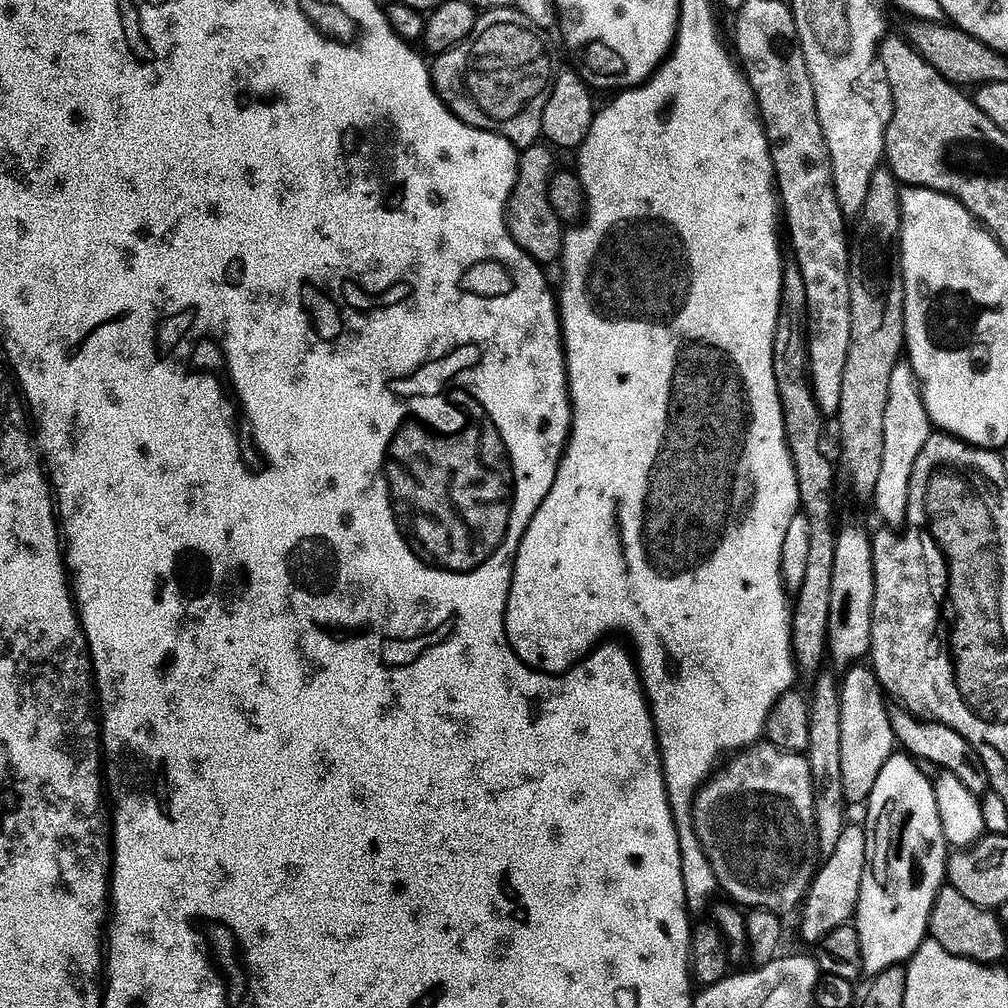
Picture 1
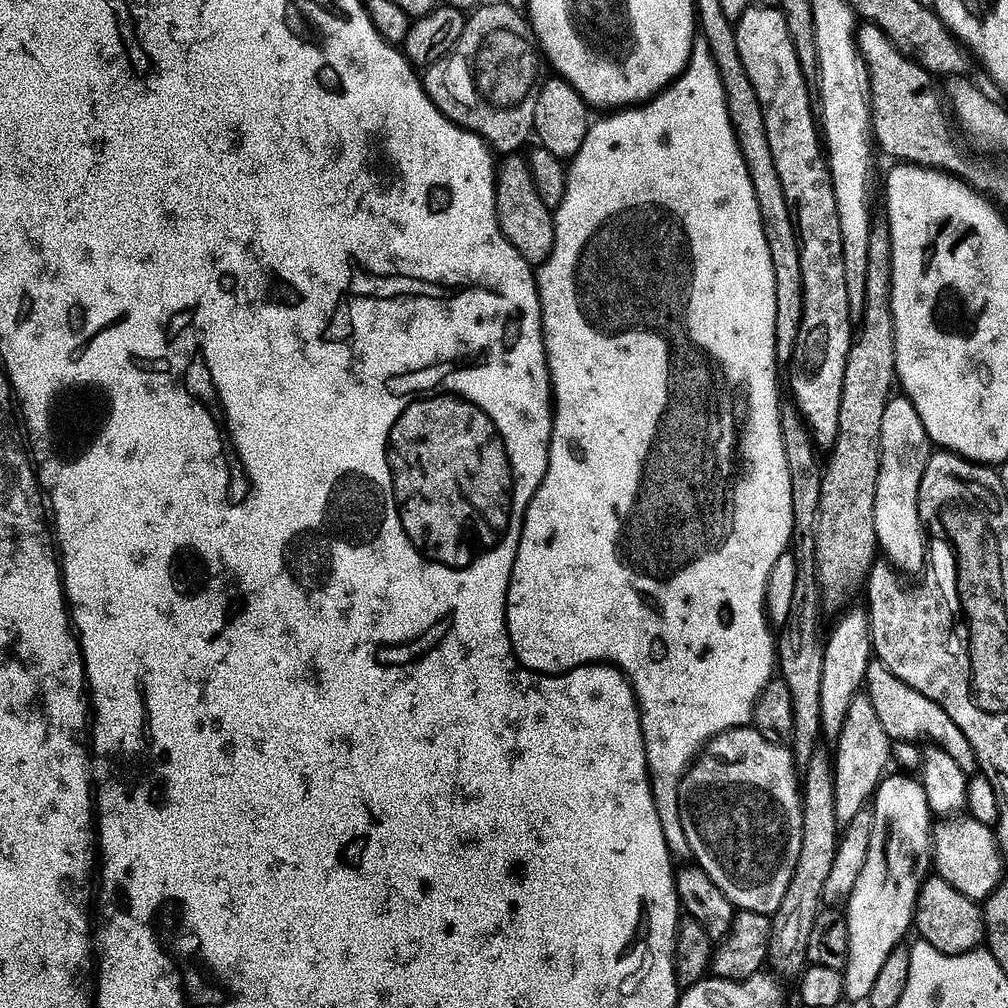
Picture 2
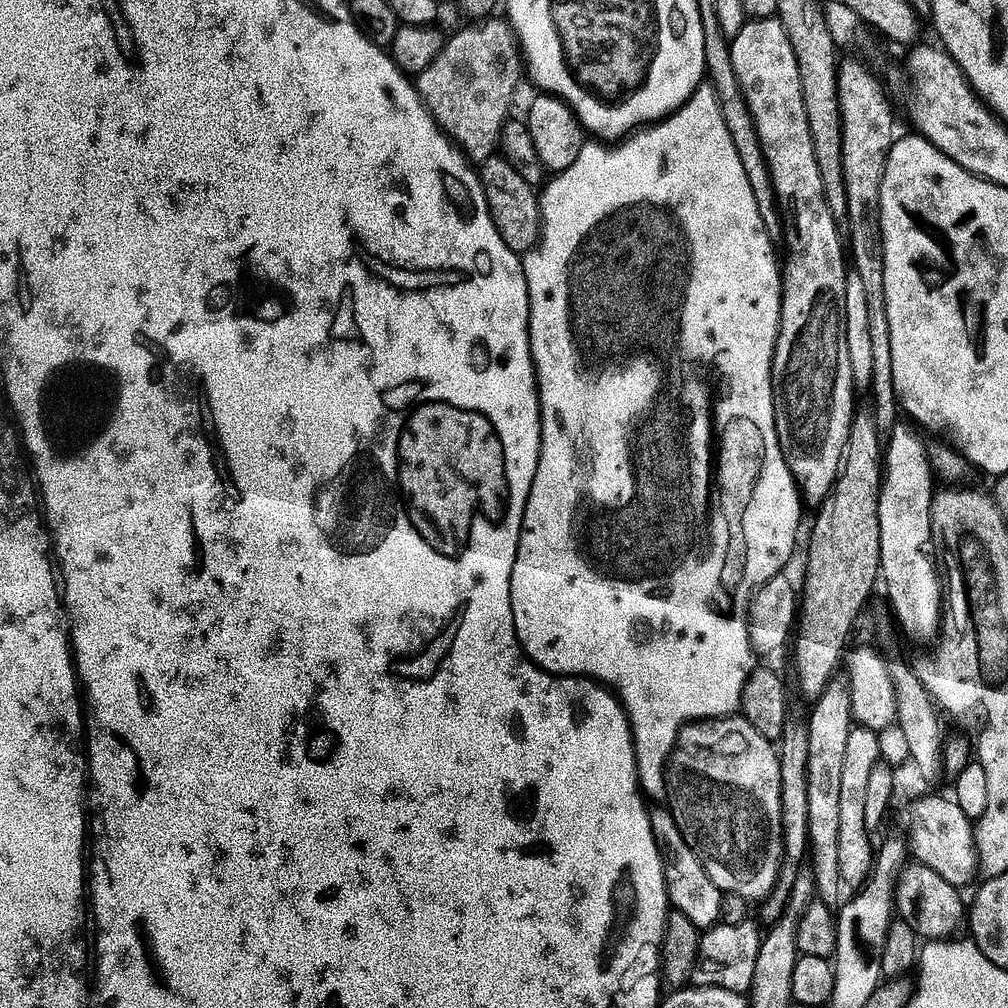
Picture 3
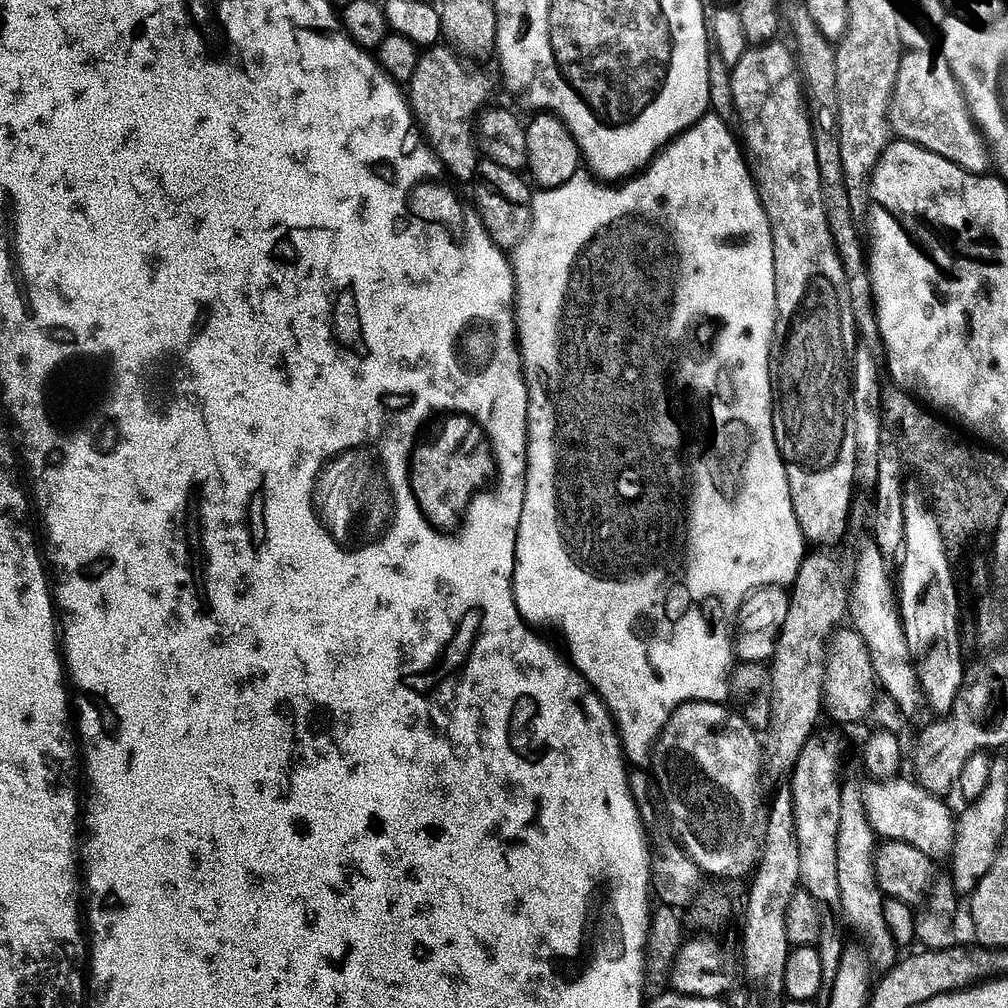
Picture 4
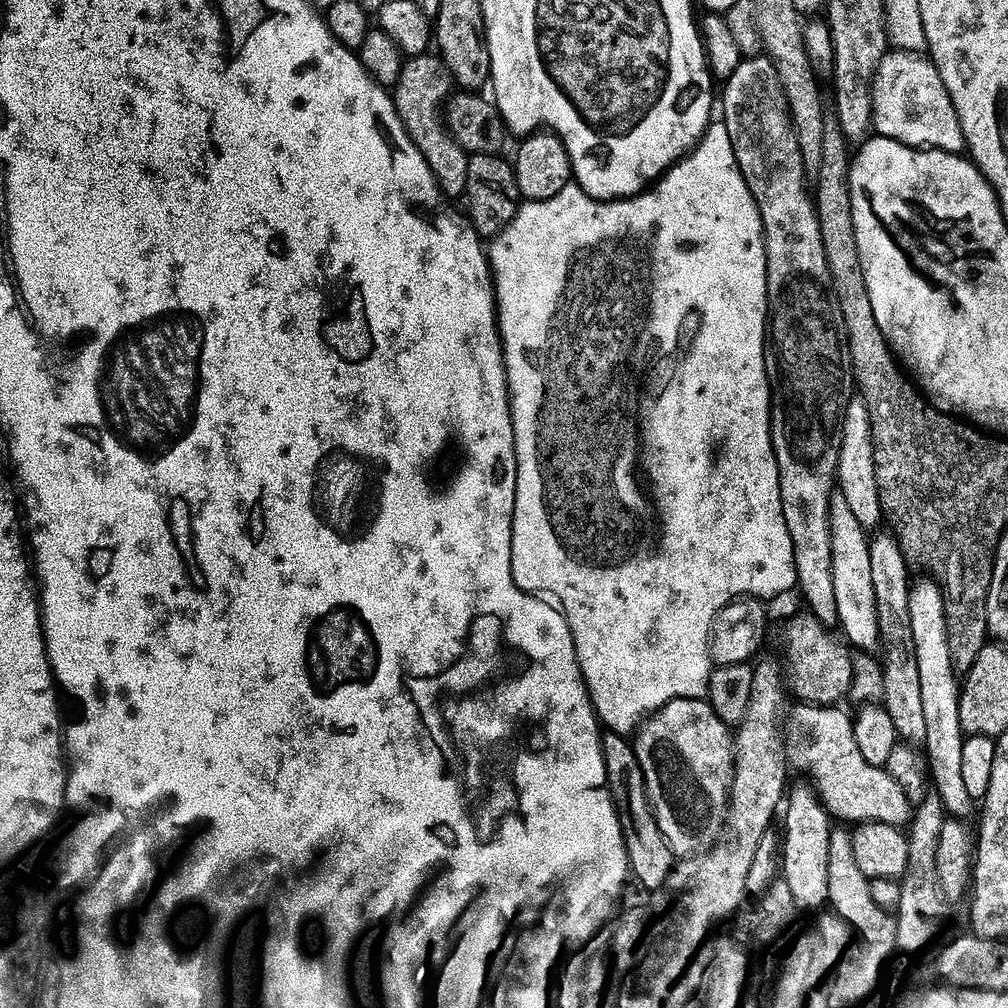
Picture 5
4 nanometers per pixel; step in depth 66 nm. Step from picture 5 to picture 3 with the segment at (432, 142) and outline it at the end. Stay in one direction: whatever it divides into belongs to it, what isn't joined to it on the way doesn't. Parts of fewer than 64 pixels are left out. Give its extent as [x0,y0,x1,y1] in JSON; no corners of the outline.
[415,18,522,166]

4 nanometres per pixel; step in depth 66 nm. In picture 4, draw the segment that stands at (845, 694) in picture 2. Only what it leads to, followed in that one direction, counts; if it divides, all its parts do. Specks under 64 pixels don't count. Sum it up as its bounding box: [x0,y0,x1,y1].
[790,732,842,916]

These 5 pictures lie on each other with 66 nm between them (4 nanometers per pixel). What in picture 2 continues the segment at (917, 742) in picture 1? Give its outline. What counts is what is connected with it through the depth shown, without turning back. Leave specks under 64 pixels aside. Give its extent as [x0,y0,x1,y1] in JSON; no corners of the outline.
[866,662,980,778]

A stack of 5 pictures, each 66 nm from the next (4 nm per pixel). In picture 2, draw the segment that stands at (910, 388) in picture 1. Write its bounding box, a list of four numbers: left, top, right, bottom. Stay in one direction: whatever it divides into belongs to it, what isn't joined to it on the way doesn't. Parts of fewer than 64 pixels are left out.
[874,394,934,574]

